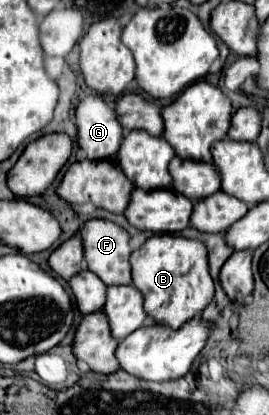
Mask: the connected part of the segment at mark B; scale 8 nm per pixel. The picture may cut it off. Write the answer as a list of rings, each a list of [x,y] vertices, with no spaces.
[[[172,234],[150,236],[130,256],[132,284],[144,296],[144,308],[160,324],[178,330],[190,316],[200,314],[214,298],[214,282],[208,272],[208,250],[200,240],[188,240]]]

